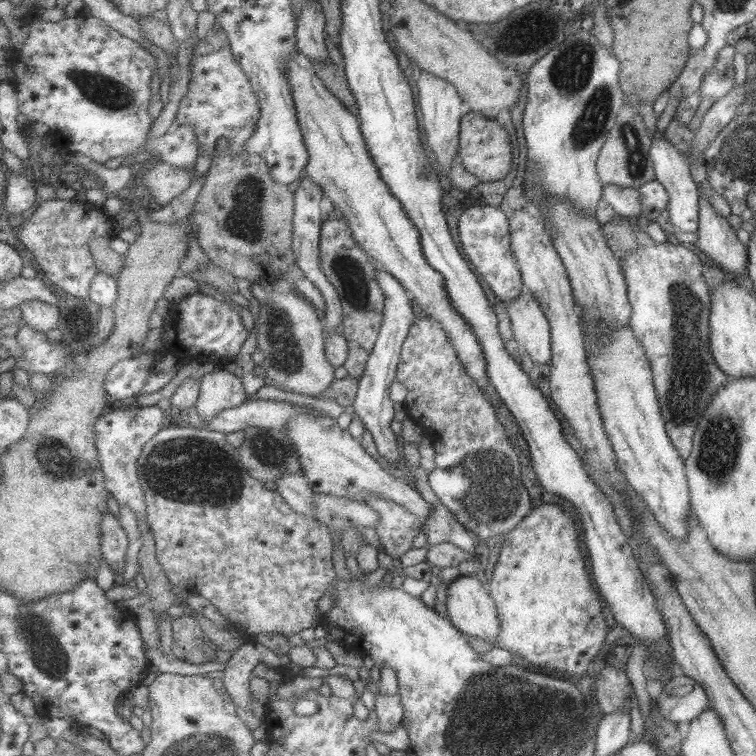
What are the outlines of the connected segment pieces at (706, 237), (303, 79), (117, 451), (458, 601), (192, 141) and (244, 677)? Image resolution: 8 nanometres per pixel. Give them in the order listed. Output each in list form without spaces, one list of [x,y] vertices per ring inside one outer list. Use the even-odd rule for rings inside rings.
[[[700,192],[699,227],[696,246],[707,256],[708,262],[730,273],[738,282],[746,272],[748,251],[736,237],[736,230],[728,219],[714,211],[706,193]]]
[[[298,51],[288,63],[287,71],[297,104],[298,118],[311,154],[306,175],[323,186],[329,206],[345,212],[358,244],[401,280],[424,312],[449,332],[451,341],[469,368],[470,376],[482,388],[486,388],[487,360],[481,344],[478,344],[470,323],[453,305],[444,275],[435,270],[426,258],[422,231],[410,218],[403,201],[392,192],[390,185],[382,177],[363,133],[361,118],[326,87],[317,72],[315,62],[306,53]]]
[[[158,405],[131,407],[113,407],[98,420],[96,435],[98,435],[98,449],[102,457],[102,467],[107,476],[107,488],[119,505],[134,509],[139,520],[149,518],[149,506],[146,490],[143,488],[139,475],[139,461],[146,446],[169,424],[170,417],[164,408]]]
[[[475,573],[464,575],[445,590],[449,603],[450,618],[468,636],[489,643],[496,642],[501,634],[501,618],[484,584]]]
[[[179,126],[160,138],[154,138],[146,151],[157,150],[158,160],[181,167],[196,167],[201,153],[201,140],[196,127]]]
[[[244,643],[234,650],[225,672],[225,683],[238,707],[254,711],[254,694],[252,694],[252,674],[260,662],[266,662],[278,670],[291,669],[290,655],[280,656],[273,649],[263,648],[259,643]]]

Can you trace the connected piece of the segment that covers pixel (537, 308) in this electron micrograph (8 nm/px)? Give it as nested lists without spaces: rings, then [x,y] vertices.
[[[522,293],[506,303],[513,339],[528,356],[530,363],[550,364],[551,326],[540,303],[530,293]]]

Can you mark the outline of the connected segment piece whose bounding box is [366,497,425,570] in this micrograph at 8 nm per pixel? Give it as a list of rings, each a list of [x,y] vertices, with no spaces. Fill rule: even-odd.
[[[370,497],[366,502],[382,515],[382,522],[376,528],[382,546],[392,558],[396,559],[396,568],[404,570],[402,558],[413,550],[414,540],[422,536],[425,526],[423,518],[403,504],[384,497]]]

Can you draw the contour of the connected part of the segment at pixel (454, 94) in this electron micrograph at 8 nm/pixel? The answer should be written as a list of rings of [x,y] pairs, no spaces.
[[[424,71],[420,77],[420,102],[423,110],[424,127],[428,136],[428,144],[437,155],[438,162],[450,174],[455,160],[460,156],[461,132],[464,118],[464,100],[462,94],[449,80],[440,78],[434,73]]]

